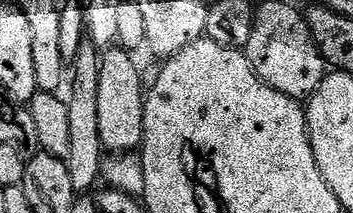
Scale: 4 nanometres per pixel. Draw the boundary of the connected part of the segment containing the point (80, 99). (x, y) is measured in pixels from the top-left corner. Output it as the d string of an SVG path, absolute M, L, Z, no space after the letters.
M85 40L74 62L76 74L71 74L72 90L66 93L70 111L70 155L66 158L70 180L74 183L77 194L84 195L101 180L100 165L106 158L106 150L98 135L98 71L101 54L91 41Z

